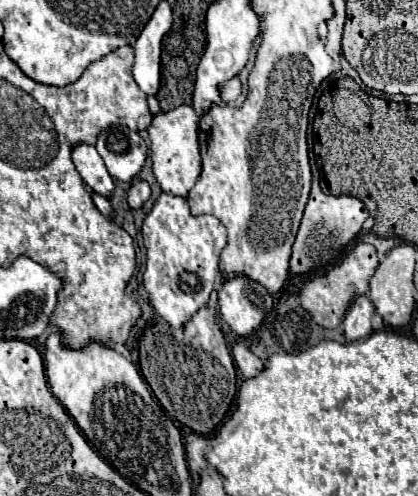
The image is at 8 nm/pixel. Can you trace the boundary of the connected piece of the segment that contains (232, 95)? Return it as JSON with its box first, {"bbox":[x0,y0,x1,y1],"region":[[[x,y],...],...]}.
{"bbox":[219,77,241,103],"region":[[[237,77],[219,85],[219,97],[223,103],[233,103],[241,93],[241,81]]]}

